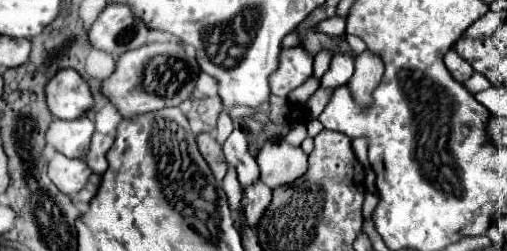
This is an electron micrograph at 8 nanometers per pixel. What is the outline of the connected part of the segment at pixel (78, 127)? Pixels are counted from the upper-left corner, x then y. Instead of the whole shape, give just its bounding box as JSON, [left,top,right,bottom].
[45,116,95,158]

